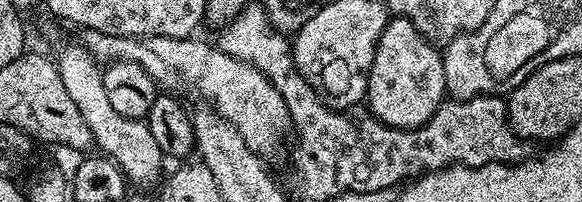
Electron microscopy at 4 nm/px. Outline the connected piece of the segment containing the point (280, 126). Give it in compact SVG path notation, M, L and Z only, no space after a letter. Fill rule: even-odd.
M95 30L85 31L80 38L81 45L100 64L112 62L139 62L152 75L159 73L163 66L174 74L179 74L186 82L198 89L203 103L209 104L219 116L232 124L240 132L240 140L252 148L252 152L263 160L270 157L282 146L282 134L289 135L292 127L290 113L284 104L284 96L270 81L247 62L228 56L217 45L197 42L197 37L189 38L129 38L115 34L101 34Z

